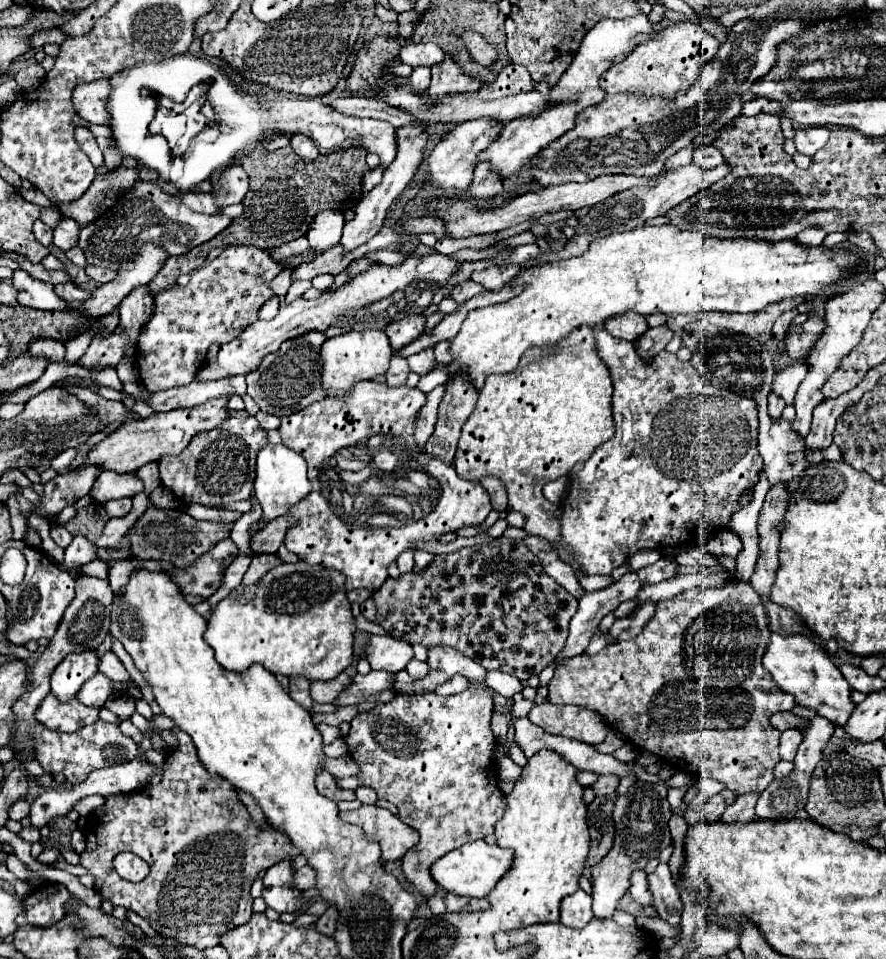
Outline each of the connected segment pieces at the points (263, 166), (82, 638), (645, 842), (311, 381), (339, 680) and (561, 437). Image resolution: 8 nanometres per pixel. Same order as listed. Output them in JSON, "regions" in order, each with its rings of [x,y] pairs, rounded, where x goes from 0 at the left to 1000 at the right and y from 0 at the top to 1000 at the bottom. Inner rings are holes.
{"regions":[[[[295,153],[279,157],[277,162],[272,162],[272,174],[279,178],[283,187],[281,201],[274,208],[277,222],[263,228],[263,233],[254,241],[249,241],[243,249],[216,260],[209,266],[191,268],[179,287],[168,295],[170,306],[175,308],[184,303],[193,299],[202,287],[229,278],[234,272],[234,264],[243,258],[258,258],[258,255],[288,255],[292,260],[315,258],[331,249],[344,247],[358,222],[367,218],[385,222],[398,218],[410,205],[407,185],[416,178],[412,162],[414,162],[412,157],[392,155],[392,157],[380,157],[376,162],[360,162],[356,168],[342,168],[328,157],[328,153],[319,153],[308,160]]],[[[87,602],[87,610],[85,610],[85,625],[78,629],[78,633],[73,635],[73,641],[67,650],[67,656],[62,660],[62,664],[55,668],[53,677],[44,683],[44,687],[37,693],[35,700],[35,712],[33,718],[28,721],[28,725],[17,733],[15,741],[19,743],[19,752],[17,752],[17,773],[24,779],[24,787],[26,789],[37,789],[37,775],[35,775],[35,766],[37,766],[37,758],[40,758],[40,739],[44,737],[44,733],[49,731],[49,727],[55,721],[55,706],[60,702],[60,698],[71,689],[73,683],[78,683],[80,679],[94,681],[98,677],[107,677],[109,673],[116,670],[116,666],[123,660],[123,639],[125,639],[125,625],[128,625],[128,616],[123,612],[121,604],[107,604],[107,602]]],[[[719,814],[714,816],[705,829],[699,829],[692,842],[692,856],[694,856],[694,879],[690,883],[690,887],[667,906],[667,921],[669,921],[669,952],[676,958],[690,958],[692,950],[696,948],[699,937],[708,931],[708,927],[712,925],[712,910],[719,906],[726,906],[735,896],[742,896],[746,885],[751,885],[753,881],[760,879],[757,871],[755,871],[755,856],[757,852],[757,839],[753,835],[753,821],[751,819],[739,819],[739,816],[730,816],[730,814]]],[[[347,347],[335,353],[322,356],[313,368],[306,368],[297,374],[295,383],[279,391],[279,412],[295,424],[295,429],[322,435],[331,433],[356,418],[367,414],[362,404],[362,370],[360,364],[365,360],[365,347]]],[[[383,702],[374,710],[351,710],[351,729],[356,733],[376,733],[376,729],[394,714],[394,704]]],[[[651,341],[626,362],[602,364],[599,370],[590,372],[584,387],[570,391],[552,391],[547,395],[538,424],[523,443],[518,468],[511,481],[518,497],[541,502],[547,495],[559,495],[568,499],[574,514],[574,531],[590,535],[595,541],[593,554],[597,558],[615,560],[622,566],[631,566],[633,531],[613,518],[613,506],[622,499],[640,495],[649,483],[663,481],[681,460],[692,456],[694,445],[690,433],[690,412],[692,399],[687,385],[674,370],[672,343]]]]}

